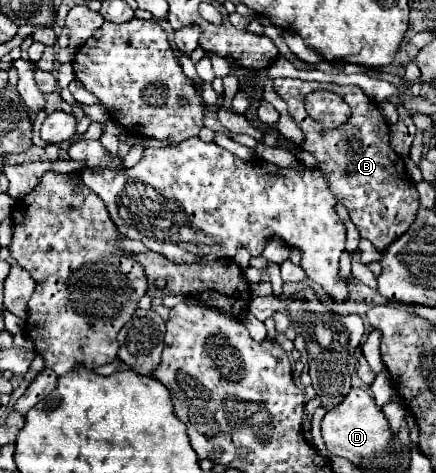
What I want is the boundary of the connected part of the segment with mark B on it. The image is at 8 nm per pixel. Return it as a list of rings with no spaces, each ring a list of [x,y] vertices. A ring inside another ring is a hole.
[[[278,78],[278,80],[274,80],[274,90],[286,100],[290,116],[296,120],[296,124],[306,134],[306,140],[300,144],[300,148],[318,158],[318,162],[320,162],[318,168],[324,170],[324,174],[328,176],[328,184],[332,184],[332,192],[338,196],[338,200],[350,212],[350,220],[358,228],[360,236],[370,240],[378,252],[384,252],[394,240],[398,240],[410,228],[410,224],[414,222],[414,218],[418,214],[418,206],[420,204],[418,204],[418,192],[416,192],[414,184],[408,180],[408,176],[406,176],[404,160],[390,148],[388,122],[380,114],[378,104],[372,98],[368,98],[358,86],[338,86],[338,84],[320,84],[320,82],[302,82],[302,80],[292,80],[292,78]],[[288,86],[318,86],[320,90],[328,90],[328,92],[340,94],[340,98],[350,106],[352,118],[344,126],[340,126],[340,130],[324,130],[322,124],[312,120],[306,114],[306,110],[304,110],[306,92],[288,98]]]

